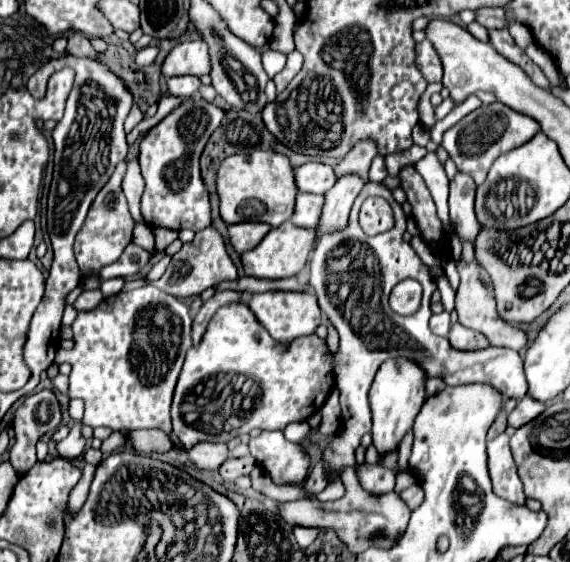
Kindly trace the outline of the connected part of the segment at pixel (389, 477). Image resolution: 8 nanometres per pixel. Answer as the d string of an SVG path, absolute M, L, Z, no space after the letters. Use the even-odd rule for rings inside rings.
M359 464L357 466L357 478L361 486L373 494L385 494L395 488L395 474L393 470L381 466L381 464Z

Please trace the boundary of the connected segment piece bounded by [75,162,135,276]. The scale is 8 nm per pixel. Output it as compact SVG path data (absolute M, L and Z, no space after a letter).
M125 162L117 164L113 176L101 188L101 192L95 198L95 202L91 204L89 214L87 214L87 220L85 220L81 232L75 238L75 260L79 264L81 276L95 274L103 266L113 264L123 254L125 246L131 242L131 232L133 232L133 224L135 222L133 222L133 218L129 214L127 200L125 200L125 194L121 190L121 182L123 182L125 170L127 170L127 164Z

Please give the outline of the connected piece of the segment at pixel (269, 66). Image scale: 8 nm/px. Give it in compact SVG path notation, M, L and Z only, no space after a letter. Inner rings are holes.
M263 52L263 68L265 68L265 72L273 78L277 72L281 72L283 70L283 66L285 66L285 54L281 54L281 52Z

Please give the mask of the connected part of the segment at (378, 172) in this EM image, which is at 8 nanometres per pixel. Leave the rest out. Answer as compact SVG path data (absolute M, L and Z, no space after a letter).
M375 156L371 170L369 170L369 180L371 182L383 182L387 178L387 168L383 164L383 156Z

